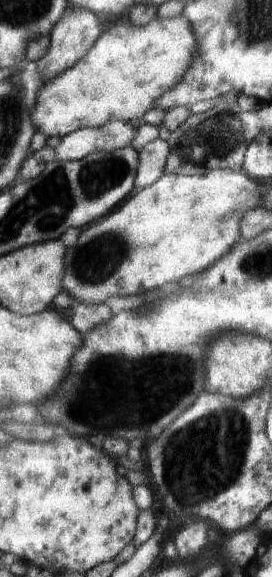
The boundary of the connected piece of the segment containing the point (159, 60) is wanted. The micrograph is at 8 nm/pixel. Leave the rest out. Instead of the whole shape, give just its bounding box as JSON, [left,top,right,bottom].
[32,16,200,137]

